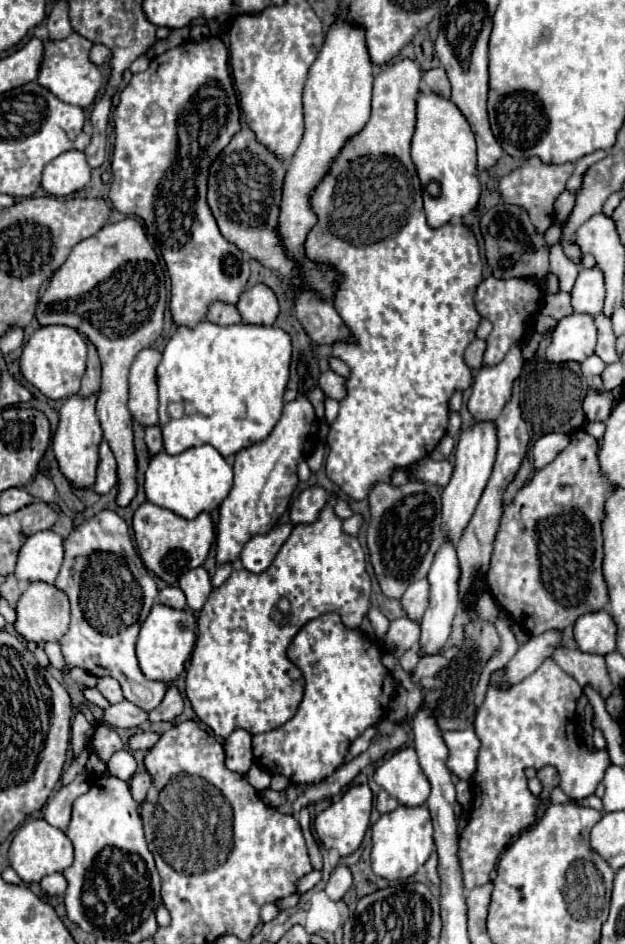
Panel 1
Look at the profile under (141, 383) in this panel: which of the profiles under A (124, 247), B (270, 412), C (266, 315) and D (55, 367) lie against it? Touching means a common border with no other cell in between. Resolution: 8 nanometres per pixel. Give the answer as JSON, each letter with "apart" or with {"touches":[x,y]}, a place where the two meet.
{"A":{"touches":[127,379]},"B":{"touches":[157,388]},"C":"apart","D":"apart"}

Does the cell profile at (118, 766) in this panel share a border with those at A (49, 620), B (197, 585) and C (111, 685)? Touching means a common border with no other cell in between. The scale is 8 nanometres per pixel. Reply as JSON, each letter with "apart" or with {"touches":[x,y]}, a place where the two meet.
{"A":"apart","B":"apart","C":"apart"}

